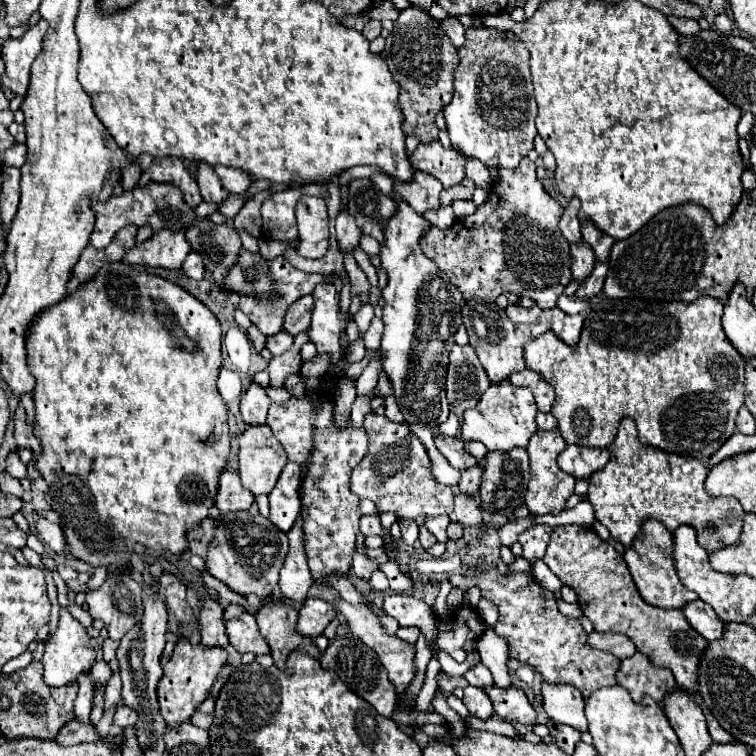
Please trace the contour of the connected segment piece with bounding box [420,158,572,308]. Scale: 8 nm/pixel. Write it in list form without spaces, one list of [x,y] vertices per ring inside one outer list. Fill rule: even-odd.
[[[528,158],[520,162],[520,166],[512,170],[500,170],[498,180],[494,180],[490,188],[488,202],[478,206],[472,216],[456,220],[448,230],[438,230],[432,226],[424,238],[420,240],[424,254],[434,260],[438,270],[448,276],[448,280],[462,292],[464,300],[480,298],[486,302],[494,302],[500,294],[512,292],[518,296],[532,298],[540,308],[556,308],[558,296],[570,284],[570,246],[566,238],[560,234],[558,222],[564,208],[548,196],[536,178],[536,166]]]

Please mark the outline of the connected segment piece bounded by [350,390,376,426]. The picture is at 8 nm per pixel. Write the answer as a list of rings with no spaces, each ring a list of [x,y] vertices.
[[[372,390],[368,396],[358,396],[352,404],[352,412],[350,412],[350,420],[354,426],[362,426],[364,416],[370,412],[370,402],[372,398],[376,398],[376,390]]]

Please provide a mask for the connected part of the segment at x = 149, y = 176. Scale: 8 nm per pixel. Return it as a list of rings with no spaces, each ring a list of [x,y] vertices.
[[[158,158],[152,162],[152,166],[142,172],[140,186],[146,186],[150,182],[168,182],[178,186],[184,192],[184,200],[190,206],[198,206],[202,202],[196,180],[188,174],[184,162],[180,158]]]

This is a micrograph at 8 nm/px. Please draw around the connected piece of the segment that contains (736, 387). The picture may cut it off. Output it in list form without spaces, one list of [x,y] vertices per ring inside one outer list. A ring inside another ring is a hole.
[[[600,294],[596,298],[596,302],[592,302],[592,310],[584,320],[582,338],[574,348],[566,346],[552,330],[548,330],[540,338],[528,342],[526,354],[524,354],[526,368],[542,374],[542,378],[554,388],[556,400],[552,406],[552,414],[558,420],[558,430],[560,430],[562,438],[566,440],[566,444],[578,444],[578,446],[588,446],[588,448],[608,448],[614,442],[620,420],[628,416],[636,422],[638,438],[642,444],[660,448],[670,454],[686,456],[686,458],[696,458],[696,460],[710,458],[734,434],[734,420],[736,420],[740,406],[744,404],[744,360],[736,352],[736,348],[728,342],[728,338],[722,330],[722,324],[720,324],[722,306],[724,304],[720,300],[710,298],[710,296],[700,296],[698,300],[694,300],[690,304],[686,304],[686,302],[664,302],[662,304],[662,302],[646,302],[646,300],[612,300],[612,298],[606,298],[604,294]]]

